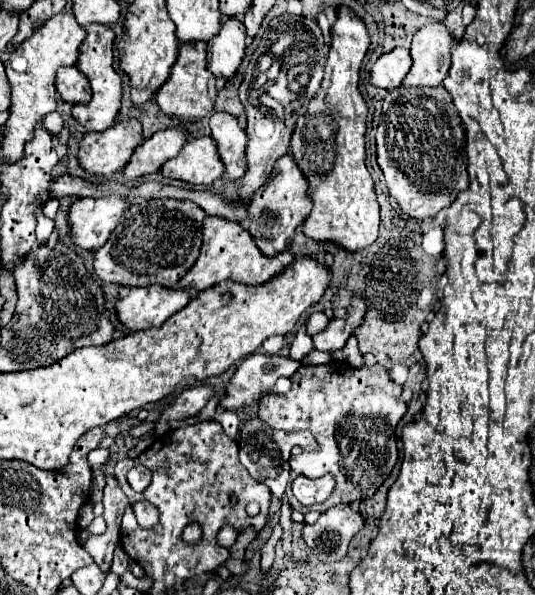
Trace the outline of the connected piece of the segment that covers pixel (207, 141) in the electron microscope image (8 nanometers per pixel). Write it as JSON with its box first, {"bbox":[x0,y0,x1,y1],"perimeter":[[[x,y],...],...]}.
{"bbox":[162,135,224,185],"perimeter":[[[208,135],[190,139],[178,157],[162,165],[162,173],[190,185],[210,185],[224,175],[224,163],[218,155],[216,141]]]}

